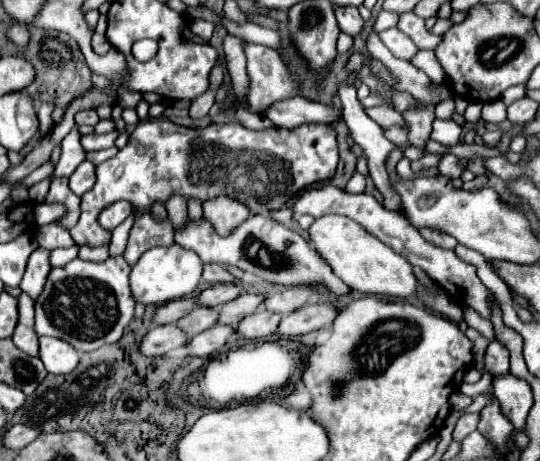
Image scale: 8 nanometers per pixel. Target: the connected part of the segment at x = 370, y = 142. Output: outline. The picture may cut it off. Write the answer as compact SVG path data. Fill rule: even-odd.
M341 82L341 84L339 84L339 90L337 90L337 96L339 96L341 102L343 102L343 120L345 120L347 128L349 128L349 132L351 132L353 140L363 148L363 152L365 152L365 156L367 156L367 164L369 164L369 170L371 170L371 180L373 180L373 184L377 186L377 190L383 194L383 206L385 206L387 210L391 210L391 212L401 214L403 204L401 204L399 194L397 194L397 192L393 190L393 186L391 186L389 174L387 174L387 170L385 170L385 158L389 156L391 150L395 150L395 148L405 150L408 146L393 144L393 142L389 142L389 140L383 136L381 126L379 126L377 122L373 122L373 120L363 112L363 106L361 106L359 100L357 100L355 86L353 86L353 84Z

